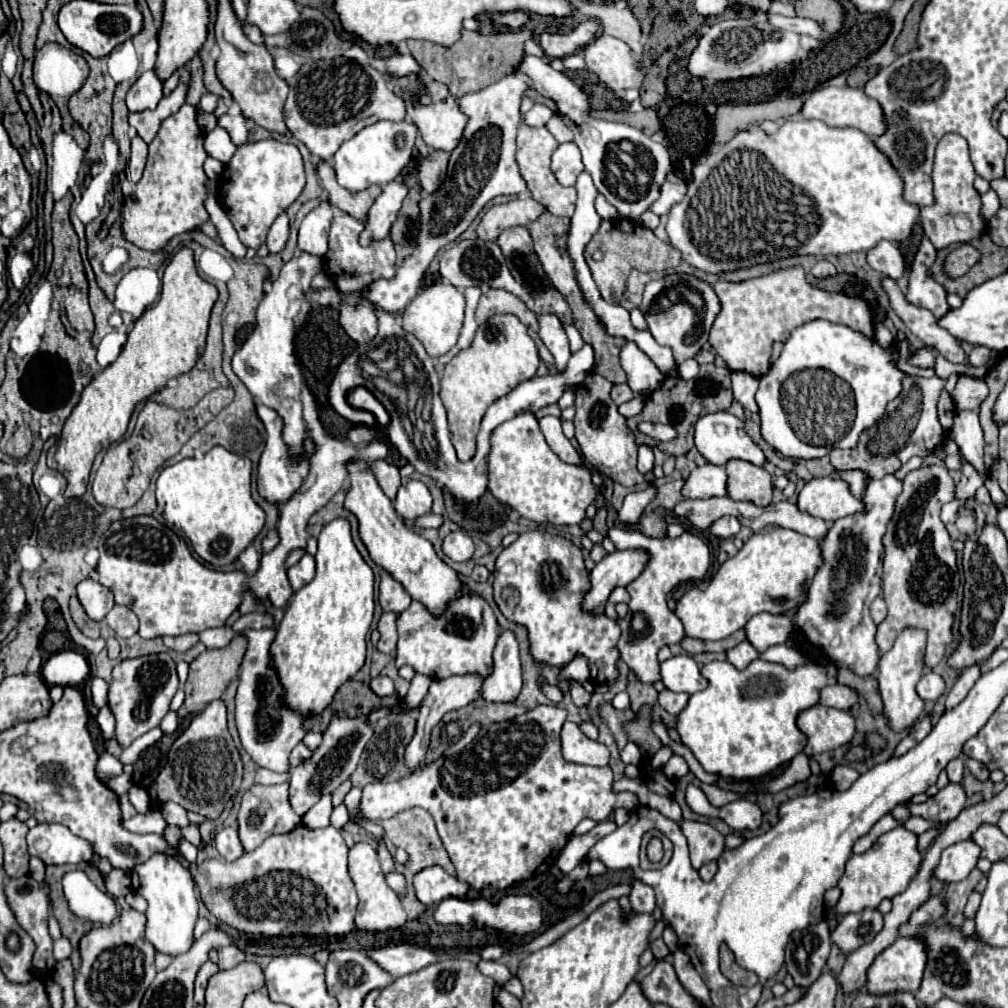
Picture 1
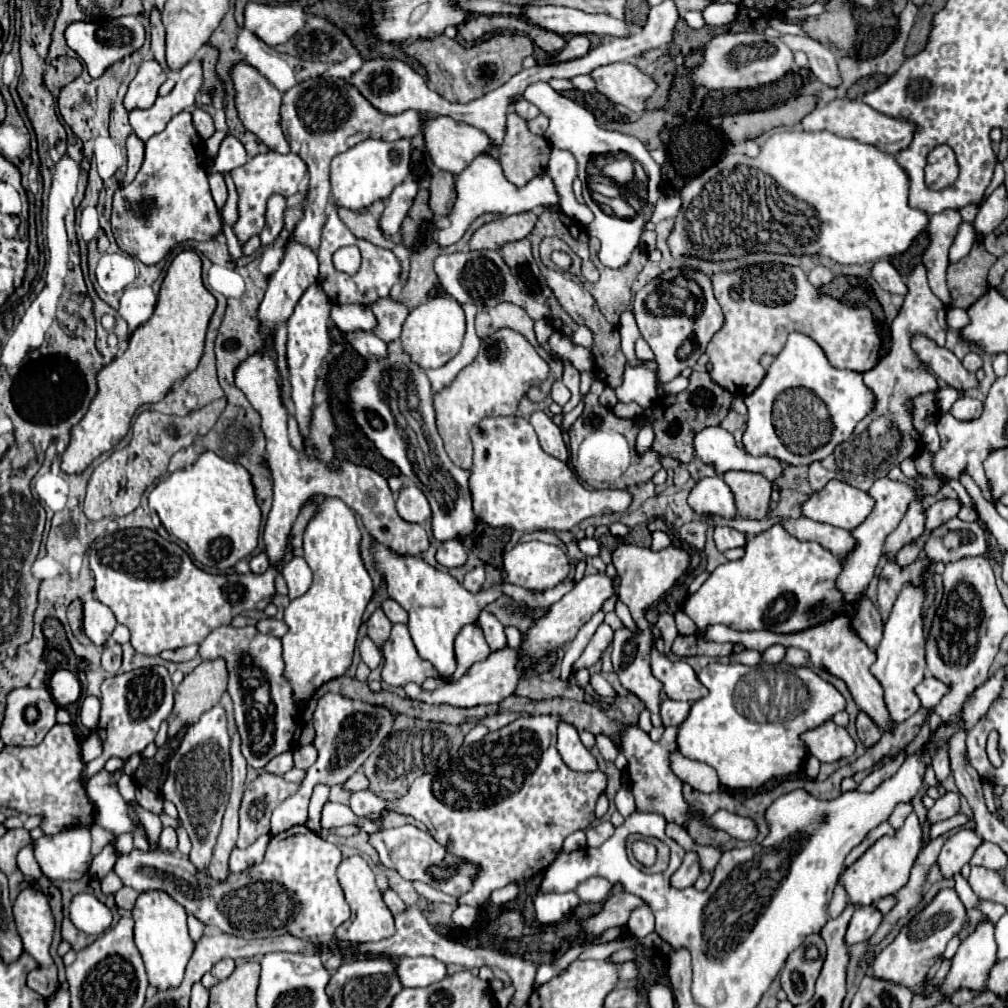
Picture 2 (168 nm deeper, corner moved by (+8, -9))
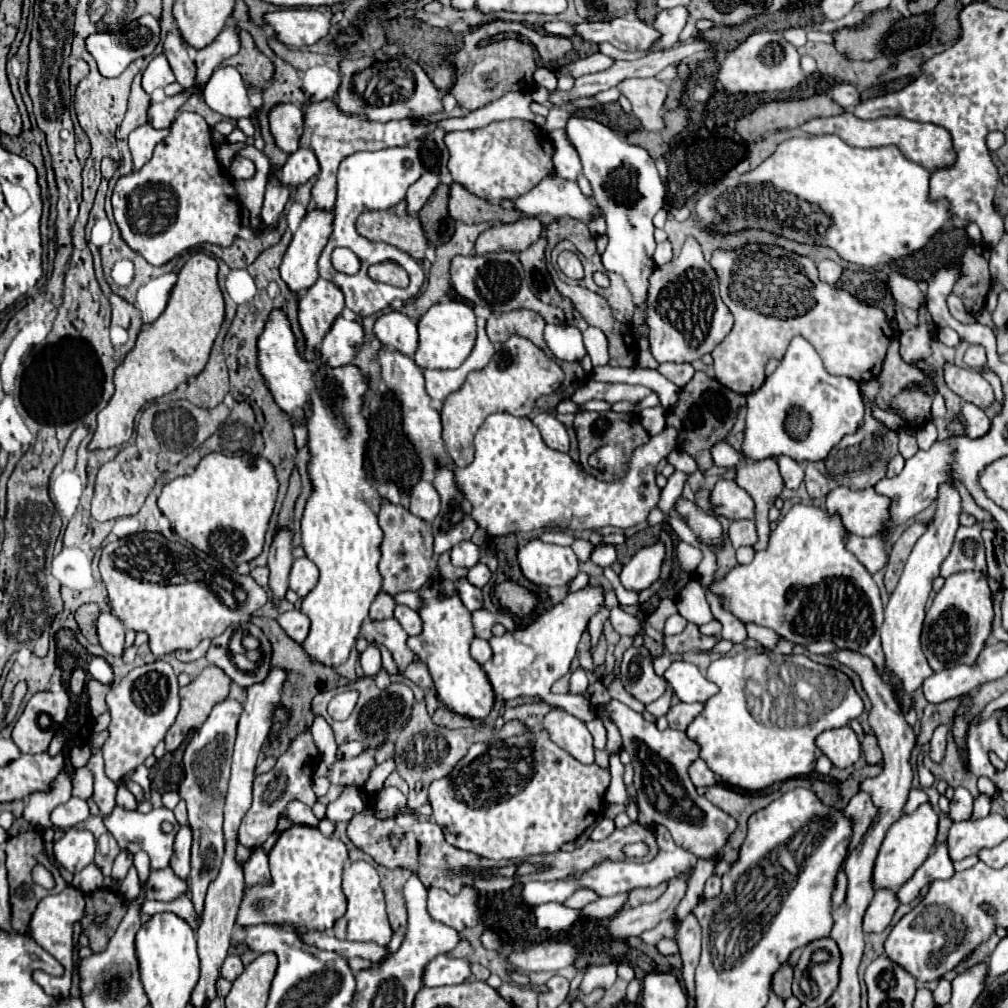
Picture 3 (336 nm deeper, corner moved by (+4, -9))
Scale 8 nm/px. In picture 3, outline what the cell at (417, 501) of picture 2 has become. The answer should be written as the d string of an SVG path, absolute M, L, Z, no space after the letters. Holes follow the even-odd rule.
M420 480L412 492L410 492L410 508L408 508L414 516L432 522L440 510L440 498L438 492L434 490L434 486L426 480Z

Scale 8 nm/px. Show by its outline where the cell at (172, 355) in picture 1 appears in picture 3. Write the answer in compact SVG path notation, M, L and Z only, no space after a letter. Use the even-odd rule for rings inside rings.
M202 252L192 254L182 266L166 310L156 322L142 326L136 346L114 370L114 394L108 406L98 412L98 424L88 450L104 450L128 442L134 430L134 418L146 402L170 394L178 384L204 370L224 320L224 300L218 288L216 270L218 262Z

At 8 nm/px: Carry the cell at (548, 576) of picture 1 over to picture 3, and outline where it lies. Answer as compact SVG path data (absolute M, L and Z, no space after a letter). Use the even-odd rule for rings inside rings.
M530 540L518 550L518 564L526 580L544 586L564 586L578 574L578 558L572 548Z

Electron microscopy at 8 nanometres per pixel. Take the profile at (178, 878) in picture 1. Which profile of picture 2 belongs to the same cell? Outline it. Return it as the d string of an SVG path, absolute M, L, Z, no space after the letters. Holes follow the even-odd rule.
M154 890L140 894L132 910L132 918L136 922L134 942L142 954L150 986L154 986L156 990L168 990L180 986L184 978L184 968L194 952L194 940L188 936L188 926L186 926L186 910L166 892Z

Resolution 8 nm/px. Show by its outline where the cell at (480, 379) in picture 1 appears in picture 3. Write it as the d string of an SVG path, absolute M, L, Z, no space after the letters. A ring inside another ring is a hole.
M510 336L500 350L492 356L490 364L482 370L468 374L460 390L452 392L444 400L442 408L442 440L448 448L452 462L458 468L466 468L474 460L474 434L494 412L508 412L512 416L528 416L538 396L554 392L564 380L562 368L550 360L536 344L522 336Z

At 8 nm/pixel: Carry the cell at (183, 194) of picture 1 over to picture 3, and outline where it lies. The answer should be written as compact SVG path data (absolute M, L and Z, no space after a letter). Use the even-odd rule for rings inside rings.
M180 112L170 126L170 134L154 148L154 156L142 166L142 170L122 176L112 194L114 220L120 228L122 240L152 266L162 266L184 250L198 244L218 244L230 246L240 230L240 202L232 196L236 194L230 174L224 174L214 156L214 142L210 136L210 126L200 114Z

